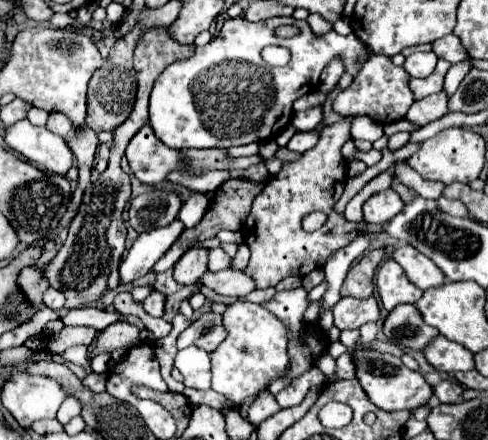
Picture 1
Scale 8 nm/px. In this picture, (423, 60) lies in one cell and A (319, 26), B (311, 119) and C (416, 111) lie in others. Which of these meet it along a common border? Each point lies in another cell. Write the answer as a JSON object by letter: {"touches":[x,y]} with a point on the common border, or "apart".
{"A":"apart","B":"apart","C":"apart"}

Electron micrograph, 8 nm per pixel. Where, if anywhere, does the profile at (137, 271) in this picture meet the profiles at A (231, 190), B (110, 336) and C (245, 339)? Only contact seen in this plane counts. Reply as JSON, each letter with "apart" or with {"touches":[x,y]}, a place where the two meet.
{"A":{"touches":[167,249]},"B":"apart","C":"apart"}

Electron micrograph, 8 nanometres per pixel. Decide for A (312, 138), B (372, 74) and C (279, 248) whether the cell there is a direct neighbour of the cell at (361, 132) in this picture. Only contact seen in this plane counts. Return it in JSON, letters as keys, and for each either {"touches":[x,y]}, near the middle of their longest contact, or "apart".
{"A":"apart","B":{"touches":[369,118]},"C":{"touches":[349,128]}}

